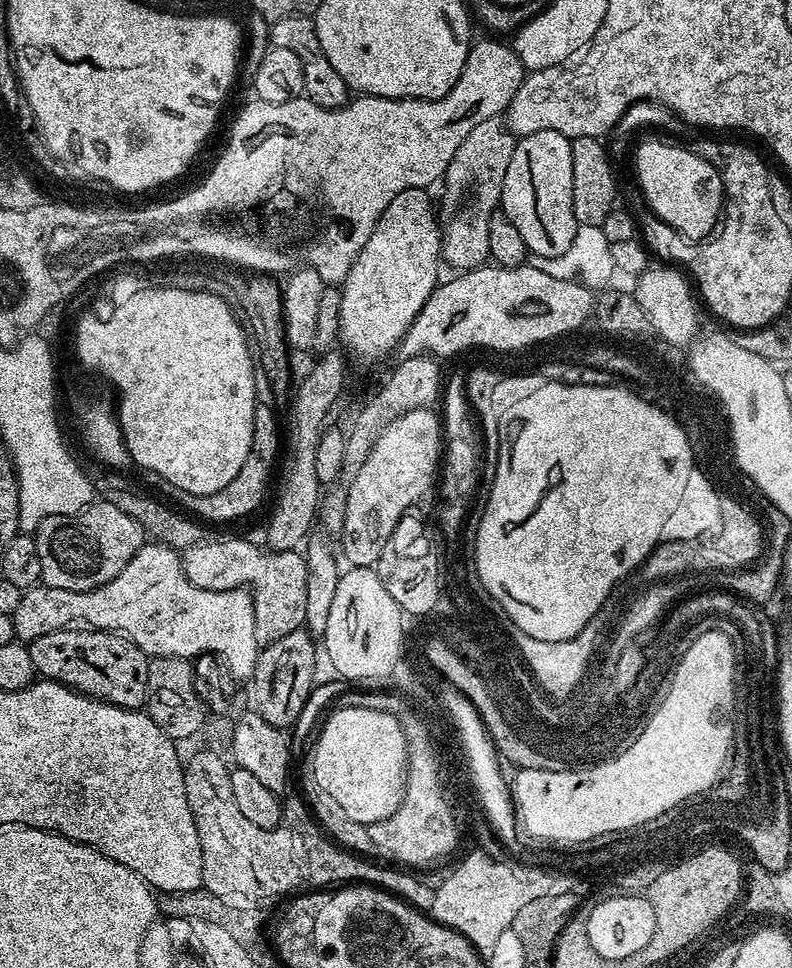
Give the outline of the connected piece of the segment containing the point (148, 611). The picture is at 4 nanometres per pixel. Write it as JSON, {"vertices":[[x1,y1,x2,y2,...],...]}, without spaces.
{"vertices":[[159,542,145,543,122,566,122,570,110,582,92,589,91,592,78,590,62,590,37,586,27,589,18,602,18,610,11,615,16,635,21,641,31,642,34,638,42,638,42,634,60,632,73,626,99,628,102,632,118,632,130,642,134,642,149,658,154,656,182,656,195,658,205,654,220,657,232,675,233,681,251,681,254,666,260,657,262,645,258,642,254,630,254,606,252,594,243,587,230,590,210,590,199,588,186,578,184,567,180,561,181,553]]}

